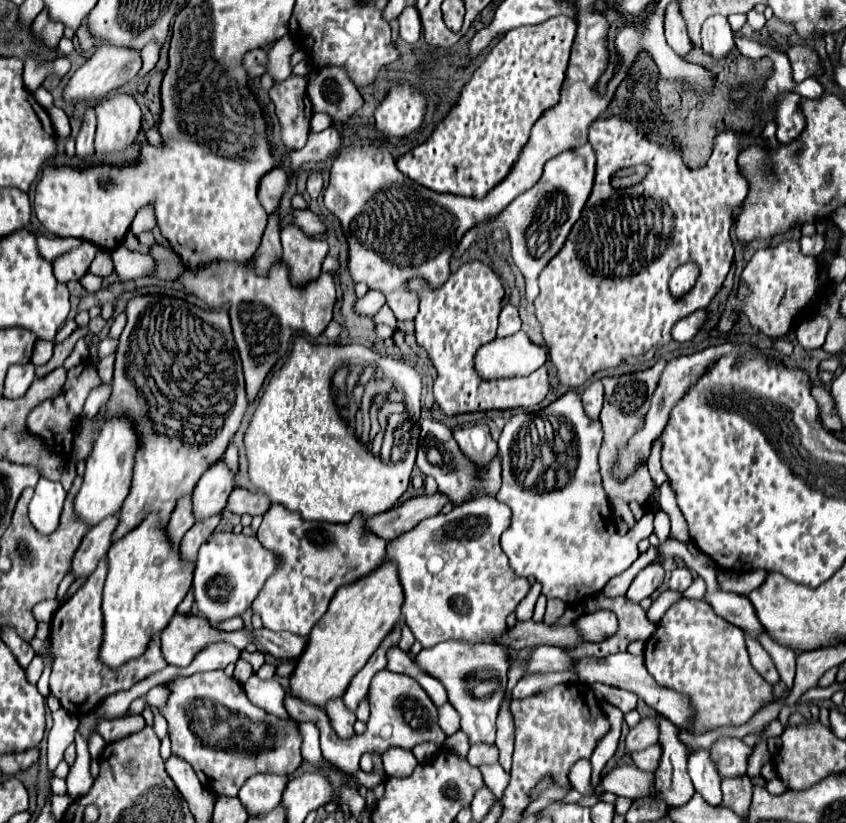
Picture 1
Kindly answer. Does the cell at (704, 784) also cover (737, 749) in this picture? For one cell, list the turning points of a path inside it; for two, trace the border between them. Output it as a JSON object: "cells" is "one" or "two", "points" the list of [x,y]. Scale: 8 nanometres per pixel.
{"cells":"two","points":[[710,748],[712,761],[716,764],[716,769],[719,771],[720,779],[722,779]]}

